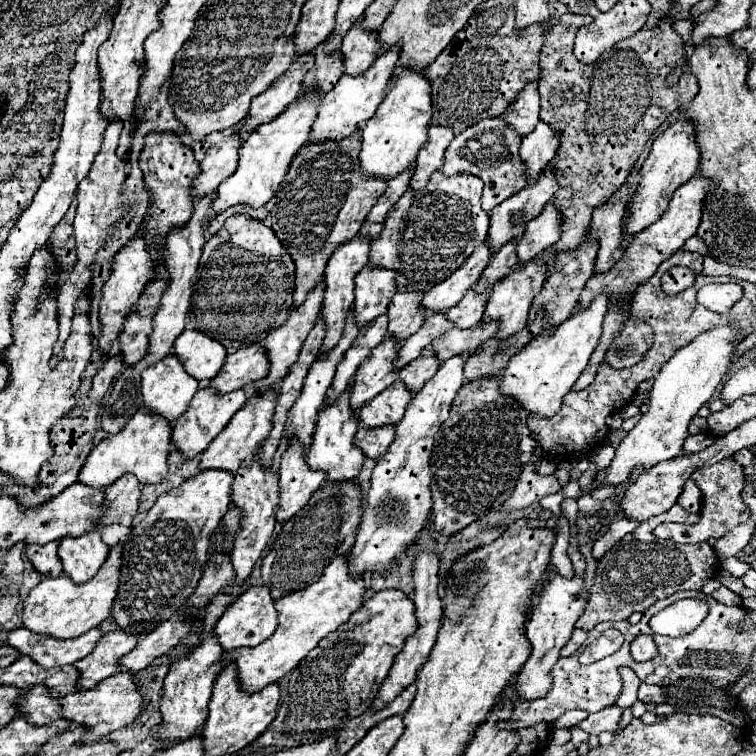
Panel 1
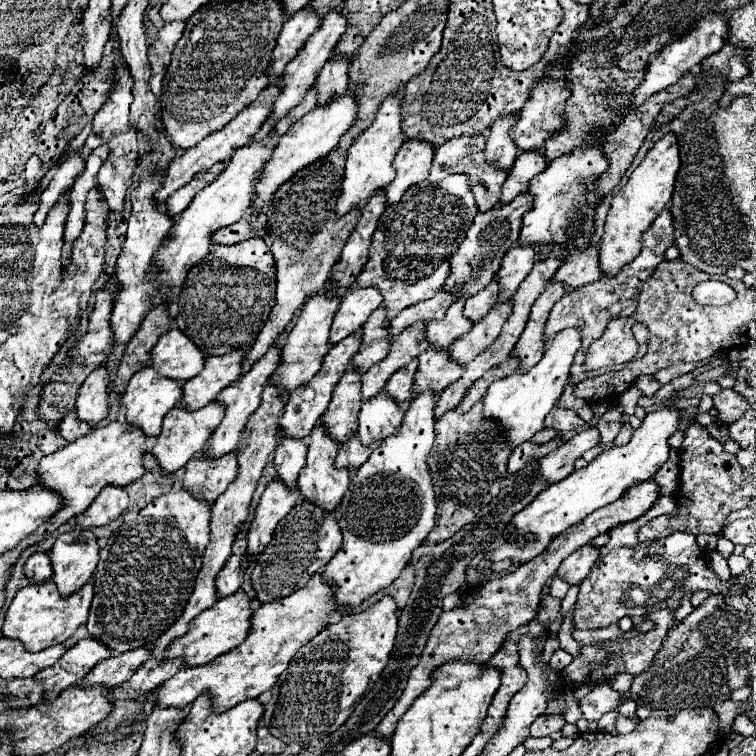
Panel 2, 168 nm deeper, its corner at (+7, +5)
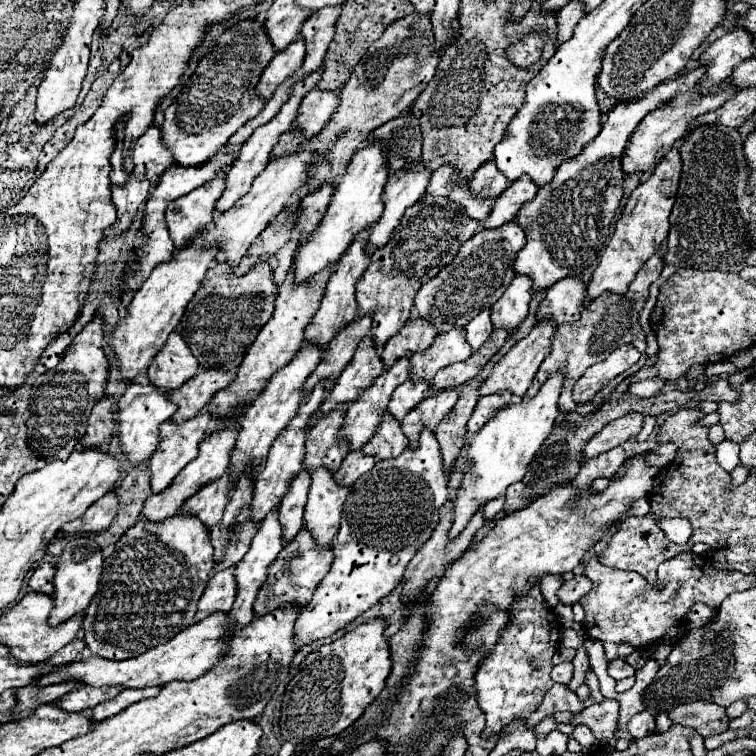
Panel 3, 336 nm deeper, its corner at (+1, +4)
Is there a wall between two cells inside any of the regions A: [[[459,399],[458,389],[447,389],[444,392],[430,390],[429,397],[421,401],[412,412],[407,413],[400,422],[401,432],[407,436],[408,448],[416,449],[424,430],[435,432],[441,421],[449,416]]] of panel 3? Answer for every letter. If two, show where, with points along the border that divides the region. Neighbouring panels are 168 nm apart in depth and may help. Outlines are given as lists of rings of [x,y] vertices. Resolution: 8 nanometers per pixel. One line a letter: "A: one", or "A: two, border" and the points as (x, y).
A: one

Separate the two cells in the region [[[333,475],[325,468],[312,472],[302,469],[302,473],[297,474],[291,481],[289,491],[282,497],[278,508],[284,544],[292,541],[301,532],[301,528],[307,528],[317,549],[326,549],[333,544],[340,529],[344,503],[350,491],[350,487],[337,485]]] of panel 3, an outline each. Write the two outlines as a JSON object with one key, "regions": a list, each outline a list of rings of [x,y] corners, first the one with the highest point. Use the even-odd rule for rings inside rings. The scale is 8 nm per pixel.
{"regions":[[[[320,468],[310,472],[311,485],[304,509],[304,528],[317,545],[326,549],[333,544],[340,529],[342,511],[350,487],[337,485],[333,473]]],[[[302,469],[302,473],[297,474],[297,477],[291,481],[289,491],[282,497],[278,517],[284,544],[292,541],[301,532],[301,528],[304,528],[304,509],[310,485],[310,472]]]]}

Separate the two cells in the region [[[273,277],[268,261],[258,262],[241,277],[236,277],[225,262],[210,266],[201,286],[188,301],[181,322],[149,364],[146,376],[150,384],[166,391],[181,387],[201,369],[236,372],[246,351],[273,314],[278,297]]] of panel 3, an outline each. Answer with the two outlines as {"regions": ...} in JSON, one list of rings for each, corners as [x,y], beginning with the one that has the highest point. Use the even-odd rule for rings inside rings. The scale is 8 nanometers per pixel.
{"regions":[[[[268,261],[258,262],[241,277],[236,277],[225,262],[210,266],[175,330],[199,361],[201,369],[236,372],[246,351],[273,314],[278,297],[273,277]]],[[[174,331],[153,357],[146,376],[150,384],[166,391],[181,387],[200,370],[199,361],[191,354],[187,343]]]]}

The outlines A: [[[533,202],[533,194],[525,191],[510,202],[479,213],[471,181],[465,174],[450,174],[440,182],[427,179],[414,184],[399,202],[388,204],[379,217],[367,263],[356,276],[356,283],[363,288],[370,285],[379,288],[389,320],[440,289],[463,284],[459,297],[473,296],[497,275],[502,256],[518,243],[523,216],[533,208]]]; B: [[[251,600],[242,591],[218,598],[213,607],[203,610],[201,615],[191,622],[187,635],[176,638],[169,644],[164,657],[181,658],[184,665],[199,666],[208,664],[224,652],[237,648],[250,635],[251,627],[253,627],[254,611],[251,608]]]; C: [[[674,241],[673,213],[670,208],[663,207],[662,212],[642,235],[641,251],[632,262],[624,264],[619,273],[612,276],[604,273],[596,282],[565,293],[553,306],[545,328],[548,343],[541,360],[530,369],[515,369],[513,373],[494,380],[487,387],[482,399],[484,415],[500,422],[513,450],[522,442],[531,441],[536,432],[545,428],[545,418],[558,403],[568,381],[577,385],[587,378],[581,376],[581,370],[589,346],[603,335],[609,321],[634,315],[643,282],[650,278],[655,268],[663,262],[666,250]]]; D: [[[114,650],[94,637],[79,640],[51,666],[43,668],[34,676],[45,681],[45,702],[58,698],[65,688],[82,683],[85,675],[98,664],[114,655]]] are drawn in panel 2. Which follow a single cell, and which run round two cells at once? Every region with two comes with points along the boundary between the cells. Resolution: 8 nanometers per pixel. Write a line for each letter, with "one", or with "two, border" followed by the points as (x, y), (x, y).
A: two, border (478, 212), (466, 229), (464, 240), (450, 257), (450, 272), (443, 285), (444, 288)
B: one
C: two, border (547, 340), (564, 327), (577, 326), (581, 330), (581, 345), (569, 369), (570, 380)
D: one

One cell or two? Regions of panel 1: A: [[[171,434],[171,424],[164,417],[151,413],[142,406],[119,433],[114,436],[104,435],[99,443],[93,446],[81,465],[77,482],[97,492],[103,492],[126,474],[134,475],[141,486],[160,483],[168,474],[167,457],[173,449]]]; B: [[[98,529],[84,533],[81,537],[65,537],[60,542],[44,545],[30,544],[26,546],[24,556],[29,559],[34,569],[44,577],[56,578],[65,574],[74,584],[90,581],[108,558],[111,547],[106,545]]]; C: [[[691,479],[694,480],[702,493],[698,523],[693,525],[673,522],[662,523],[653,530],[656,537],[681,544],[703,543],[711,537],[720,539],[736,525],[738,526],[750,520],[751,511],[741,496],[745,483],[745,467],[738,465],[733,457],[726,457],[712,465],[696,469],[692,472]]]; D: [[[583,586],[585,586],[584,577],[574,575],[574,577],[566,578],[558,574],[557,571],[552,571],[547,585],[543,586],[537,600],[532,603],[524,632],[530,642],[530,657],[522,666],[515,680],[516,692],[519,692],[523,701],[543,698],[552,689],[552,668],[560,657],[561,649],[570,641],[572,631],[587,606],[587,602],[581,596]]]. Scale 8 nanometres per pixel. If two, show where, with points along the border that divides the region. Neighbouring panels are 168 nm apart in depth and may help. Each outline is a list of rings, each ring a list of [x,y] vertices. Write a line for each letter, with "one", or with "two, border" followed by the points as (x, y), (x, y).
A: one
B: two, border (59, 542), (56, 552), (63, 573)
C: one
D: one

